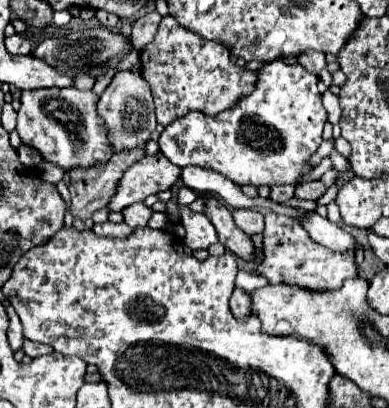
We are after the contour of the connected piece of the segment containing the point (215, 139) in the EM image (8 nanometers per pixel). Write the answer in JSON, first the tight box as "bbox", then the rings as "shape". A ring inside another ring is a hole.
{"bbox":[159,61,327,185],"shape":[[[271,61],[257,71],[257,87],[253,93],[245,95],[231,109],[209,117],[203,113],[189,113],[171,125],[167,125],[159,137],[161,153],[175,165],[187,167],[197,165],[221,173],[237,185],[297,185],[305,173],[311,173],[315,167],[309,163],[317,153],[323,137],[323,125],[327,121],[327,111],[321,105],[321,95],[317,89],[319,77],[309,73],[301,65],[289,65],[283,61]]]}

